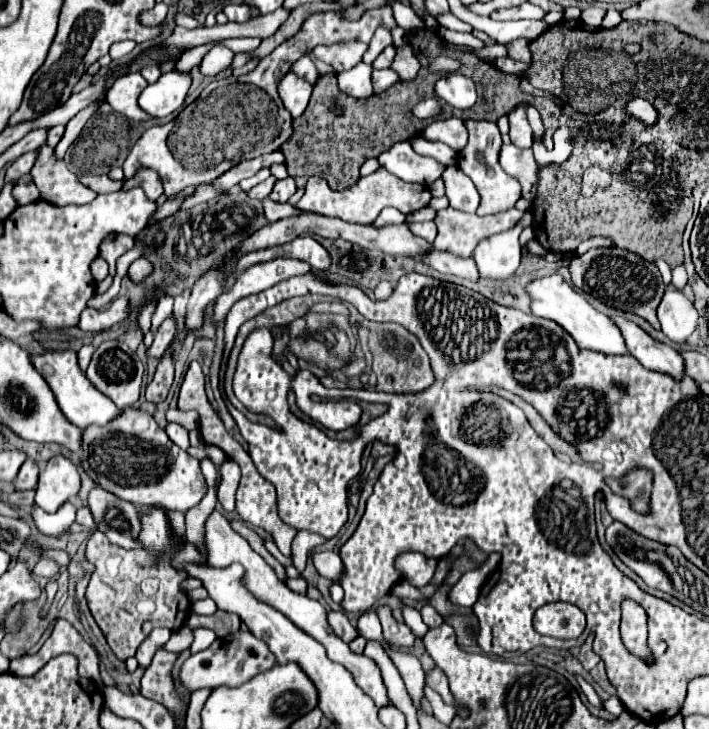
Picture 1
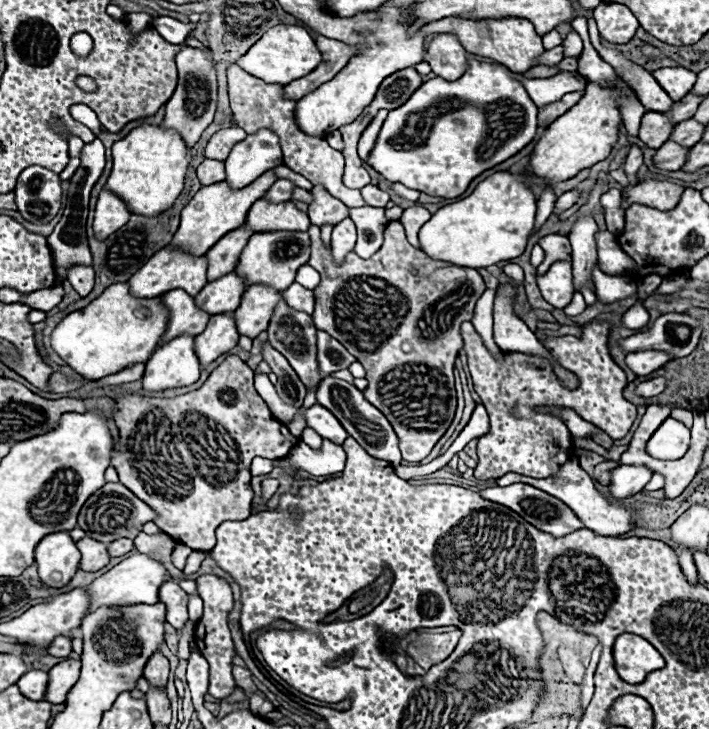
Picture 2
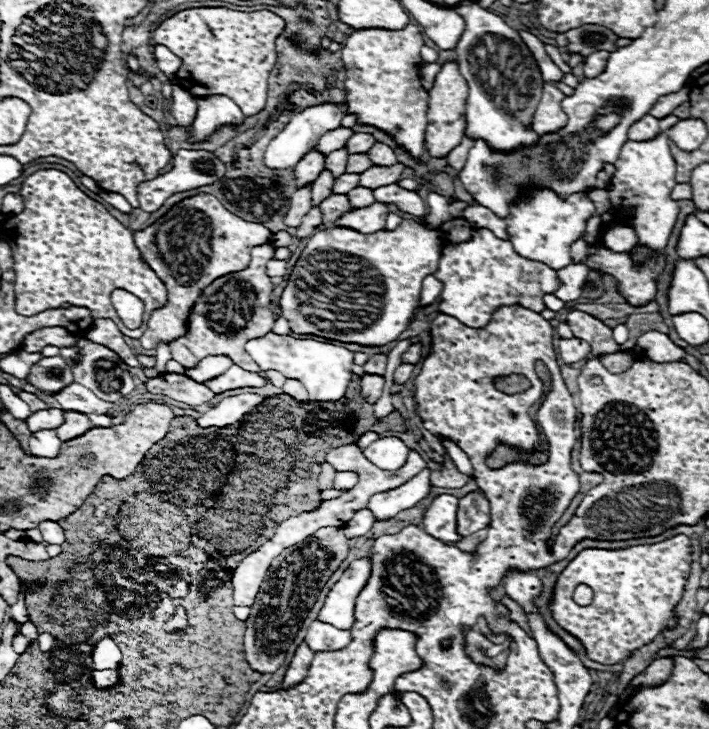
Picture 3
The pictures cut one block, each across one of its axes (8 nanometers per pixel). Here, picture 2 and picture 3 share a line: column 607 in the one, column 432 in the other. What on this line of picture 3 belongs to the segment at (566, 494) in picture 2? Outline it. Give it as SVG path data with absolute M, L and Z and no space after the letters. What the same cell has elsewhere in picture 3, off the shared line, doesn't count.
M452 494L434 496L432 504L424 510L422 528L438 540L458 542L460 536L456 534L456 510L458 510L456 496Z

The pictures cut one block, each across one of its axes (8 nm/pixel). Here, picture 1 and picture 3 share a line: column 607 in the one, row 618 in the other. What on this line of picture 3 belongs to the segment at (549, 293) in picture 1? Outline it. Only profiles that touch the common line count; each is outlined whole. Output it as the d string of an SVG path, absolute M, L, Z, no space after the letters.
M360 558L354 560L342 578L328 592L324 606L320 608L316 620L338 626L338 630L350 630L354 618L354 602L358 592L364 588L366 578L370 576L370 560Z

